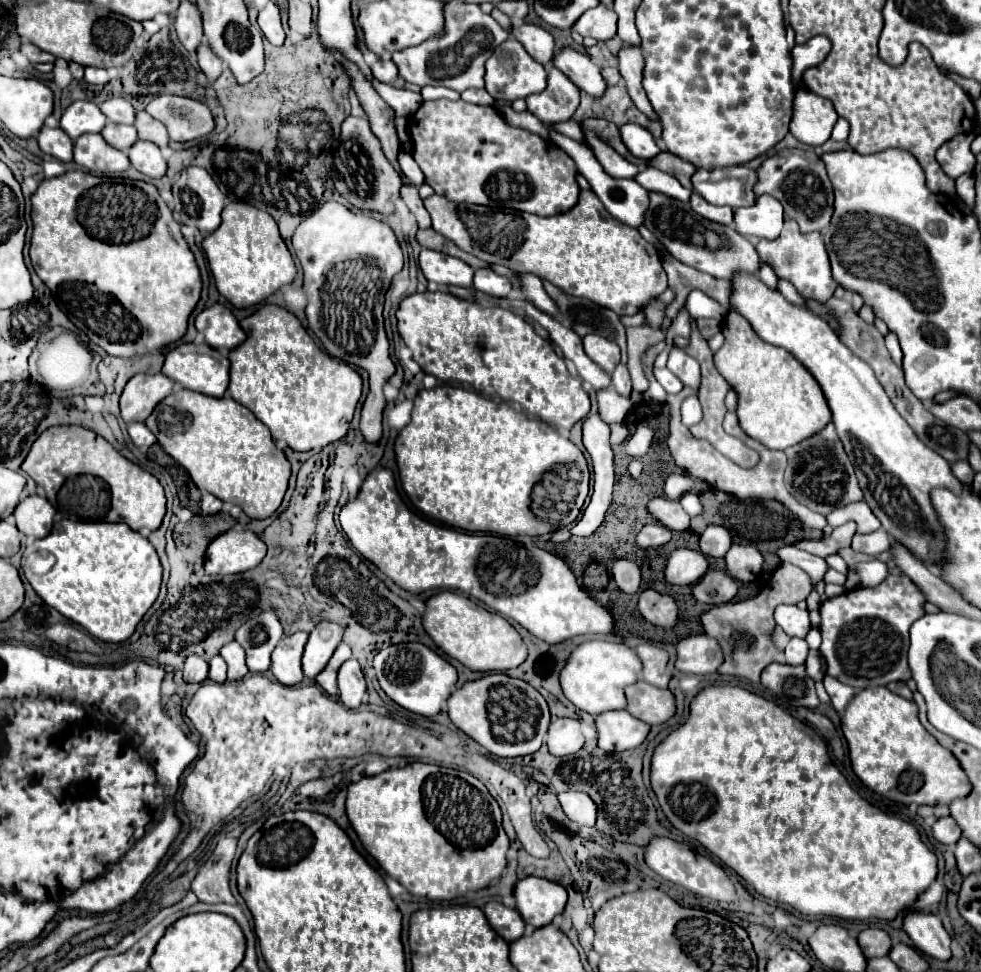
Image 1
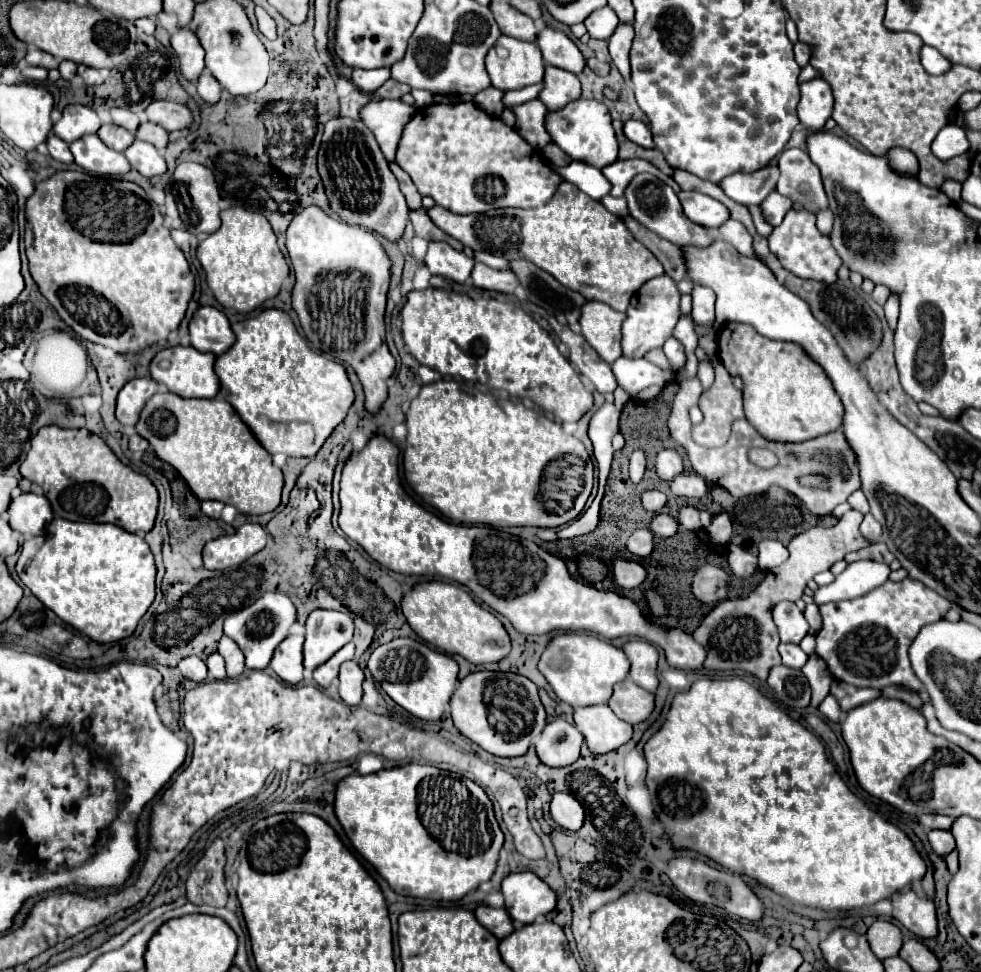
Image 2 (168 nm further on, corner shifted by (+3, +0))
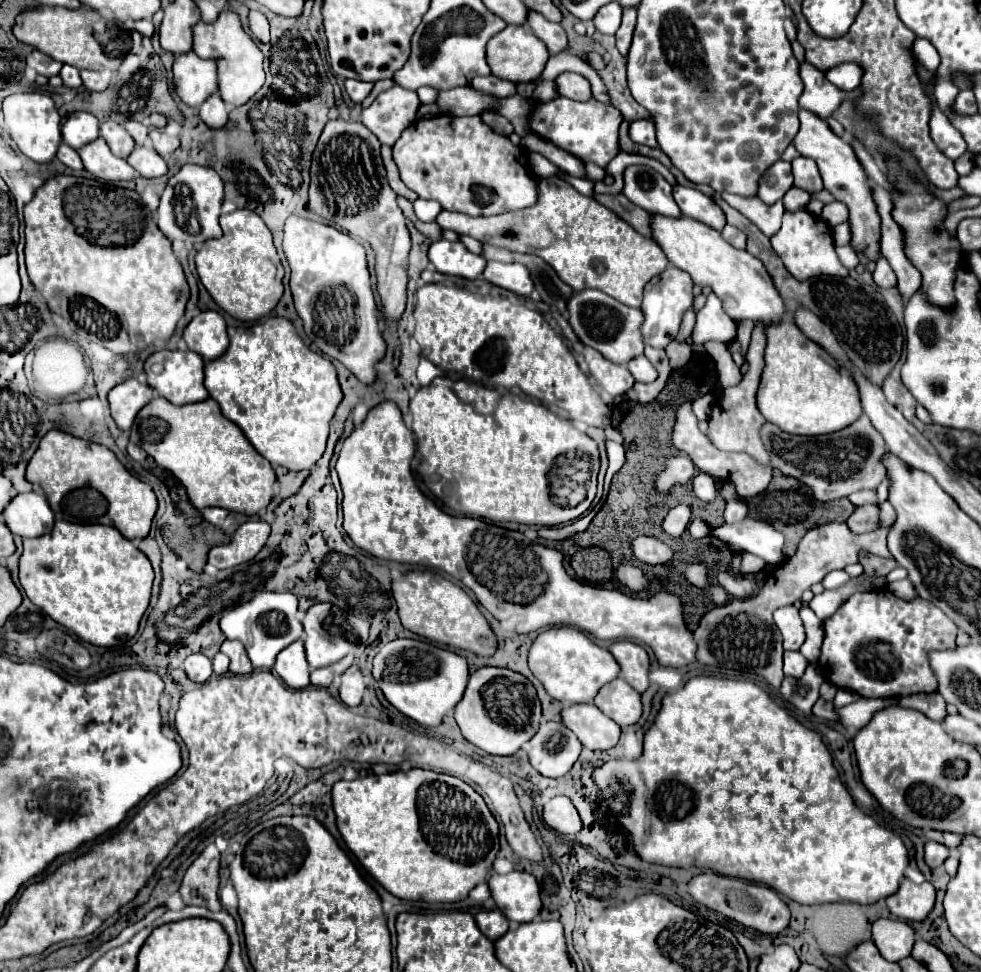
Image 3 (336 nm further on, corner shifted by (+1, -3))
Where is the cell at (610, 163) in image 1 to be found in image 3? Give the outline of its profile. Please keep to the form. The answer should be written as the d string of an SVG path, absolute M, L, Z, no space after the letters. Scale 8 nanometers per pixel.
M558 97L548 103L536 103L530 115L530 127L540 137L552 141L556 147L572 153L582 163L596 163L598 167L606 167L610 159L618 155L618 127L622 123L622 113L606 103L596 99L588 101L572 101L566 97Z

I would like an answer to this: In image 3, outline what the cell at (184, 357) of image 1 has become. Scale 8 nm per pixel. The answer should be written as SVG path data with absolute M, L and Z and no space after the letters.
M168 349L156 351L146 359L144 371L148 375L148 385L174 405L198 403L208 397L208 391L204 389L204 359L202 359L202 355L196 355L192 351L168 351Z

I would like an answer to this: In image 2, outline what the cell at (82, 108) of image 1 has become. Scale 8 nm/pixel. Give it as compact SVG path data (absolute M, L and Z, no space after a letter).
M70 104L64 108L62 118L54 124L54 134L64 142L74 142L86 134L96 134L102 126L98 114L82 104Z

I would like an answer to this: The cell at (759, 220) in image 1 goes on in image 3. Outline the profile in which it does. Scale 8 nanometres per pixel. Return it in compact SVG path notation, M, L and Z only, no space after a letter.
M792 187L790 191L786 191L786 195L782 197L782 203L784 203L784 209L786 211L806 209L808 201L810 201L810 193L806 193L802 189L796 189L796 187Z

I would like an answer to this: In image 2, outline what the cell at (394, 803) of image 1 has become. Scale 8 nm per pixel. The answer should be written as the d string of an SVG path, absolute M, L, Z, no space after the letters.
M406 764L368 776L346 776L338 782L334 812L358 854L374 866L394 892L404 896L430 900L464 898L478 884L490 880L504 842L486 792L472 780L430 764Z

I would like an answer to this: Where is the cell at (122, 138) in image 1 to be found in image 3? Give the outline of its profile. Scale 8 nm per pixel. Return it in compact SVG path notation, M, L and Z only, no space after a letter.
M104 121L100 125L100 135L106 139L106 143L112 149L112 153L122 157L122 159L126 159L134 149L134 139L116 121Z

